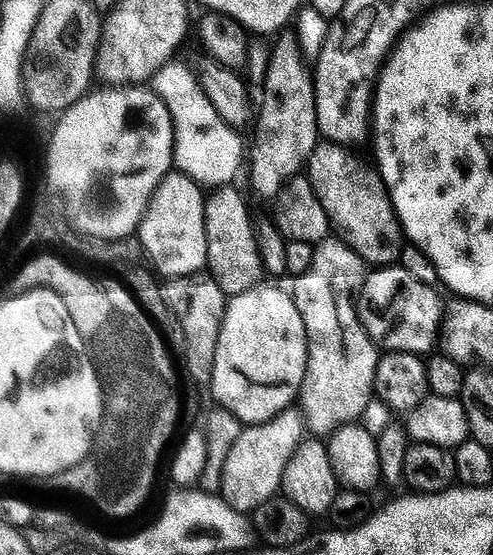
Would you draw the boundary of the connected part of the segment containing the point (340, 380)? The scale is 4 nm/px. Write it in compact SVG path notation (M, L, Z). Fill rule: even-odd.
M313 259L312 265L315 271L306 271L300 277L294 278L293 296L297 309L304 319L305 331L308 341L308 365L307 374L301 388L301 411L305 416L305 425L311 429L316 438L327 439L332 433L336 433L341 427L356 424L366 413L367 409L375 397L375 376L371 374L371 361L359 361L359 353L355 357L347 357L347 346L345 339L349 334L349 329L343 326L343 317L339 314L340 294L328 293L327 291L327 269L319 273L319 261Z

